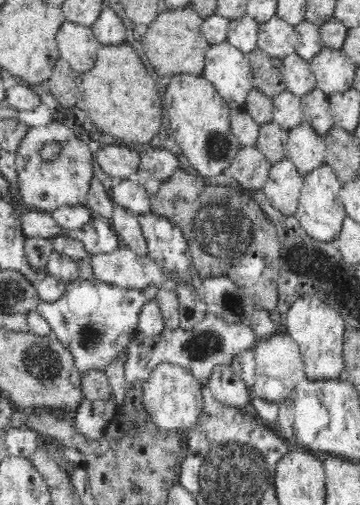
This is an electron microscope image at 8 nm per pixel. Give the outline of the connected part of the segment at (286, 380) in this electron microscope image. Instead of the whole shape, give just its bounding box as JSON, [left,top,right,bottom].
[251,331,305,402]

